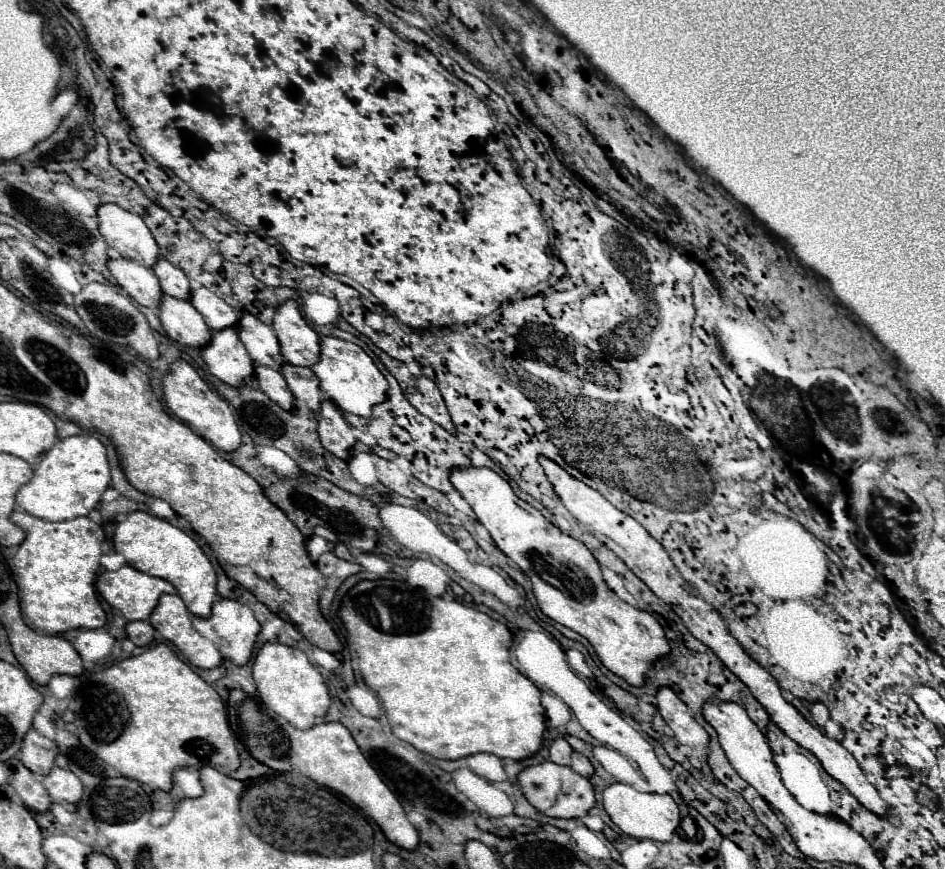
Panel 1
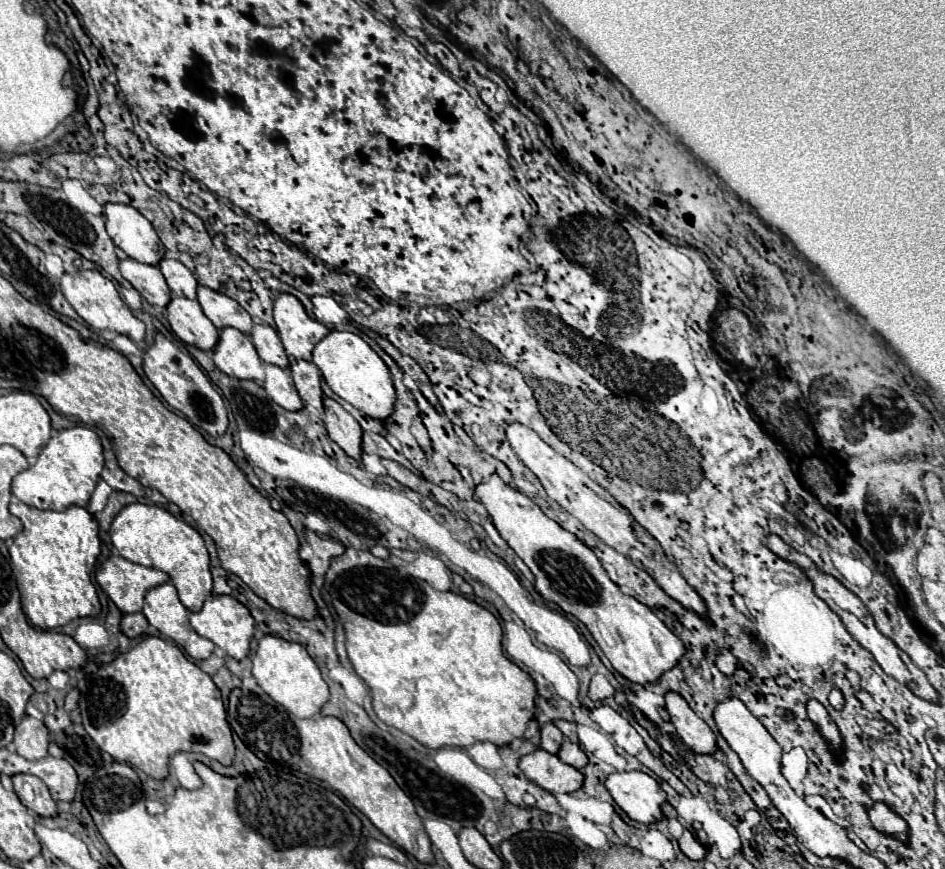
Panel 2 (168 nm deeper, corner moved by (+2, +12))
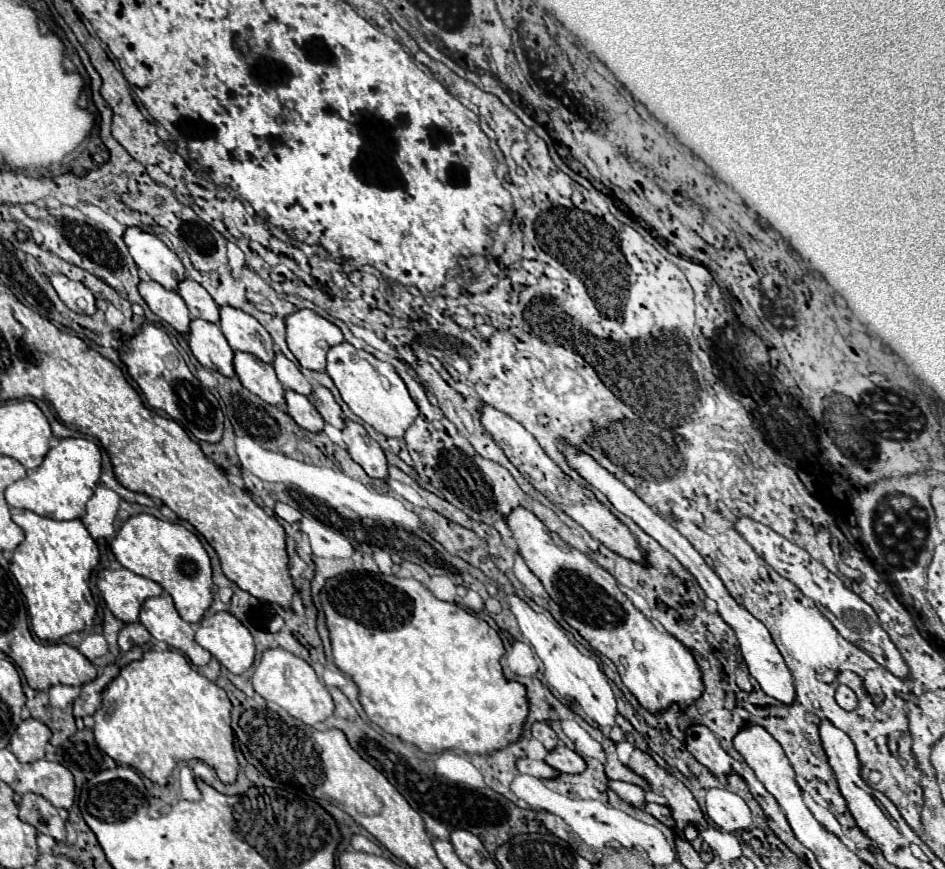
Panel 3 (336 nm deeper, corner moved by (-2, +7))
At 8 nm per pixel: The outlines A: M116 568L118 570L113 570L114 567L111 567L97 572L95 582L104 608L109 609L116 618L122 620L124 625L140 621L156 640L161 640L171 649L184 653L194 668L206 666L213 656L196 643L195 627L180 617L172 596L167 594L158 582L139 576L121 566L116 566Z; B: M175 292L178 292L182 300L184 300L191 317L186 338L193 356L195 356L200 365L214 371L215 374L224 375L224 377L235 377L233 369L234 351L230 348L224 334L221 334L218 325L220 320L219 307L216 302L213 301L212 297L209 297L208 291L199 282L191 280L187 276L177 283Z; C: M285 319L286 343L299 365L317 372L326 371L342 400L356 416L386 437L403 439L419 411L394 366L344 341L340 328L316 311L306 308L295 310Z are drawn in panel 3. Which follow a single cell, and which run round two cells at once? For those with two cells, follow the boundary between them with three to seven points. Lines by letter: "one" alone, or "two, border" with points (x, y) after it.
A: two, border (164, 592), (148, 597), (141, 604), (138, 612), (139, 620)
B: two, border (191, 319), (199, 317), (217, 324)
C: two, border (343, 341), (336, 343), (326, 353), (325, 370)

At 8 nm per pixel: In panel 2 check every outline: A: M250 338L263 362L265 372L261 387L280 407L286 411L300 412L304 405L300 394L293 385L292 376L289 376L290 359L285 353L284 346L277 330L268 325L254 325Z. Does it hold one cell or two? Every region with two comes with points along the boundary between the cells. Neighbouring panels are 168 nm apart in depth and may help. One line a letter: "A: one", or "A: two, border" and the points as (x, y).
A: two, border (263, 364), (267, 362), (288, 370)

